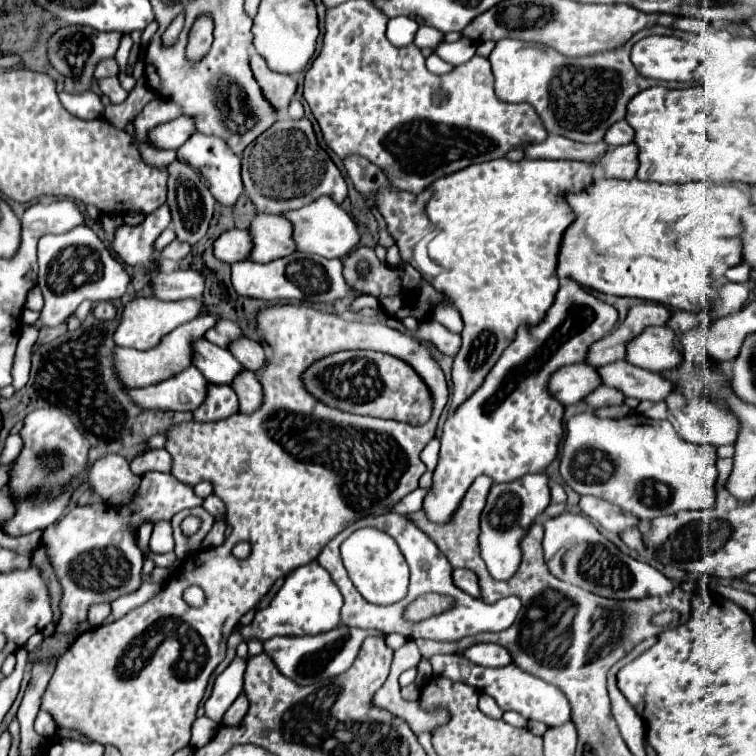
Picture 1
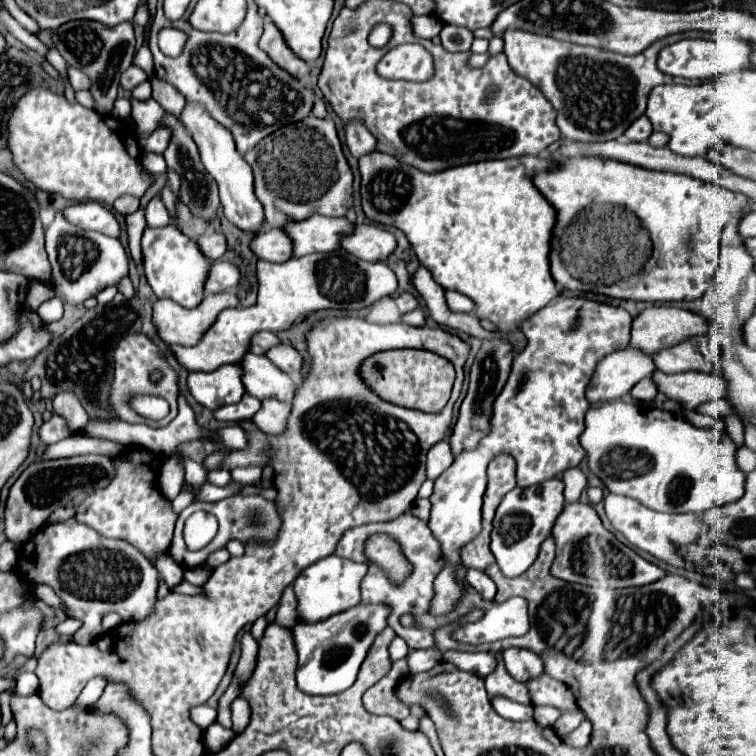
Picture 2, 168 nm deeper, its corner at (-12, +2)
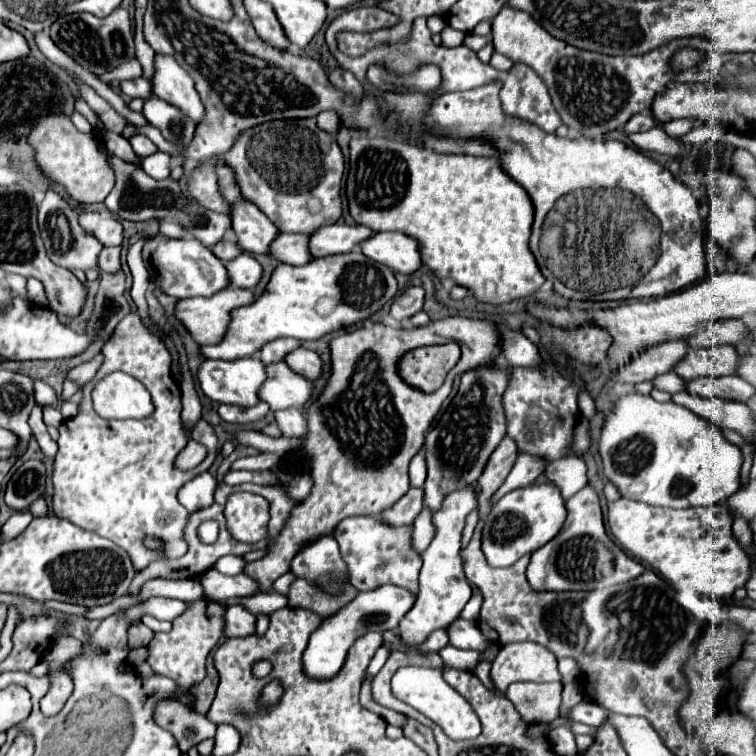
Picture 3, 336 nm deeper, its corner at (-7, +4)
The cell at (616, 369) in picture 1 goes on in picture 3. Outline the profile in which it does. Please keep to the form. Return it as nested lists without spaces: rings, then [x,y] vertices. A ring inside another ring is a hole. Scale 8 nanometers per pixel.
[[[723,376],[723,378],[697,378],[687,382],[687,392],[703,398],[723,398],[735,402],[747,402],[755,394],[755,388],[745,382],[741,376]]]

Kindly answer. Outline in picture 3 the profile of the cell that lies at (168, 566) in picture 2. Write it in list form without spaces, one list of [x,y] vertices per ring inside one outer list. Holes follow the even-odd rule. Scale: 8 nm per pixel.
[[[153,578],[145,582],[145,586],[137,594],[125,594],[117,598],[115,602],[89,609],[85,613],[88,620],[101,620],[133,604],[141,604],[153,596],[165,596],[165,598],[177,598],[177,600],[195,600],[203,596],[203,586],[199,583],[199,578],[185,578],[181,580],[171,580],[171,578]]]

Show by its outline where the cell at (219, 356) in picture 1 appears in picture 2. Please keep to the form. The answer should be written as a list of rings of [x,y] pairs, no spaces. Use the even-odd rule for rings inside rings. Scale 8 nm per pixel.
[[[248,354],[242,364],[244,368],[248,368],[248,372],[244,372],[244,386],[248,394],[258,400],[276,398],[280,402],[292,402],[296,394],[292,378],[280,368],[276,368],[266,356]]]

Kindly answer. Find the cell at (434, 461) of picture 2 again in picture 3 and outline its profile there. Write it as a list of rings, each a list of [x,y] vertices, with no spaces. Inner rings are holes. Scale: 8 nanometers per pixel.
[[[423,448],[413,456],[411,466],[409,466],[409,478],[411,478],[411,486],[423,486],[425,476],[427,476],[427,464],[423,462]]]

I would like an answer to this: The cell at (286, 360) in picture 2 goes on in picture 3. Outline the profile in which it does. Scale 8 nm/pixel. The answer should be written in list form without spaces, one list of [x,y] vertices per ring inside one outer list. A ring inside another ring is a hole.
[[[299,348],[299,350],[293,350],[291,354],[287,354],[287,358],[283,358],[285,364],[295,370],[297,374],[303,374],[305,378],[317,378],[321,374],[321,358],[307,350],[307,348]]]

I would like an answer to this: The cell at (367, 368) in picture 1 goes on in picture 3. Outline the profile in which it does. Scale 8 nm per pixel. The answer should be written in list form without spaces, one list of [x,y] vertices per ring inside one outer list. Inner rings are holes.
[[[455,342],[443,346],[423,346],[415,348],[399,360],[399,376],[409,386],[415,386],[423,392],[435,392],[447,372],[459,360],[459,346]]]

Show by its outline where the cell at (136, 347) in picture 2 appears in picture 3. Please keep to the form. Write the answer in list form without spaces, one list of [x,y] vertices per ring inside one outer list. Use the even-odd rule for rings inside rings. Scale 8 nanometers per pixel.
[[[137,312],[123,318],[117,324],[113,336],[105,342],[103,364],[97,370],[95,378],[83,388],[83,402],[81,402],[79,410],[81,410],[79,416],[63,422],[59,428],[61,438],[57,440],[59,452],[55,456],[55,472],[53,472],[53,486],[55,486],[53,512],[59,518],[67,518],[67,520],[75,522],[83,530],[95,532],[103,538],[109,538],[117,546],[121,546],[131,556],[135,570],[143,570],[151,560],[155,560],[155,552],[147,550],[143,546],[145,536],[161,538],[167,544],[163,550],[163,554],[167,558],[183,556],[187,552],[187,544],[183,542],[181,532],[185,526],[187,510],[177,502],[177,490],[187,480],[191,480],[193,476],[209,470],[209,466],[217,458],[217,436],[205,420],[199,420],[199,424],[193,430],[193,440],[205,444],[205,448],[207,448],[205,460],[199,466],[195,466],[193,470],[179,470],[175,466],[175,458],[179,456],[179,452],[187,444],[185,434],[181,434],[181,392],[179,392],[179,386],[171,374],[169,350],[153,332],[147,330],[147,326],[141,322]],[[111,370],[121,370],[121,372],[131,374],[149,390],[153,404],[155,404],[155,412],[151,418],[145,418],[145,420],[105,420],[105,418],[97,416],[97,412],[93,410],[93,404],[91,404],[91,390],[95,388],[95,384],[101,378],[111,374]]]

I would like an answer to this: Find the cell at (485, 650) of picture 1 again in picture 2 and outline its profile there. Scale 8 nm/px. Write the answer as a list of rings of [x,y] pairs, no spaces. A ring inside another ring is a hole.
[[[508,648],[504,650],[504,662],[508,674],[518,682],[528,682],[540,674],[544,674],[542,656],[526,648]]]

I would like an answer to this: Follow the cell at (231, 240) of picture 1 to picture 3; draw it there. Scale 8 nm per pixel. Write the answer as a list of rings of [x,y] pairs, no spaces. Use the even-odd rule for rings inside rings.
[[[279,234],[271,242],[271,256],[283,264],[303,266],[313,258],[307,250],[307,238],[307,234]]]

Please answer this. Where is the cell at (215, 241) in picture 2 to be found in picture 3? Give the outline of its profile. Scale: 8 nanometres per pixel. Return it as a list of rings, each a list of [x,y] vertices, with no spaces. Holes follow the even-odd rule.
[[[221,240],[221,242],[217,242],[213,248],[213,254],[219,258],[219,260],[233,260],[235,256],[239,256],[241,254],[241,248],[235,244],[235,242],[231,242],[231,240]]]

